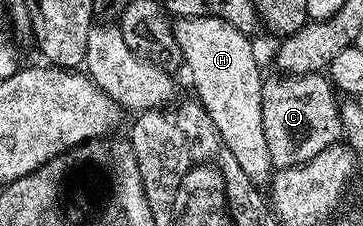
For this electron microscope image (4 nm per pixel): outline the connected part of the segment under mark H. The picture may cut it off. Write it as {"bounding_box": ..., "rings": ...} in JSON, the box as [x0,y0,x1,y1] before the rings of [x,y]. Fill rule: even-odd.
{"bounding_box":[173,17,275,186],"rings":[[[180,17],[173,26],[185,68],[190,68],[194,89],[198,92],[196,100],[208,111],[212,123],[216,123],[216,131],[220,131],[224,143],[228,143],[228,151],[236,155],[236,163],[240,163],[244,175],[248,175],[254,185],[269,186],[275,168],[264,139],[264,76],[258,70],[258,57],[250,42],[253,40],[219,17]]]}

